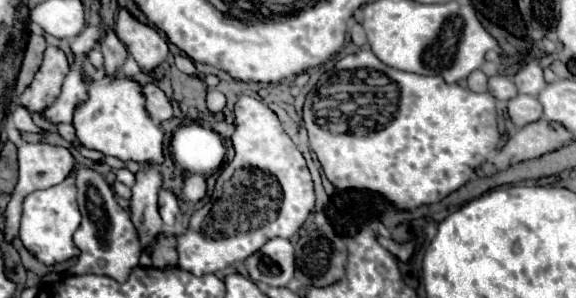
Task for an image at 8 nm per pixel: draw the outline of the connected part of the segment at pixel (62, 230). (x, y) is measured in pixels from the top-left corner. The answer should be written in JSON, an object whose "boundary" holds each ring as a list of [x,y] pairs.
{"boundary":[[[75,171],[61,183],[51,189],[35,191],[23,201],[23,217],[19,237],[23,245],[45,265],[55,265],[69,261],[79,255],[79,247],[73,243],[73,233],[81,225],[81,213],[75,199]]]}

